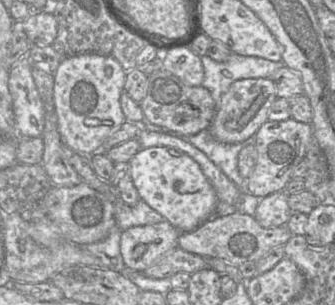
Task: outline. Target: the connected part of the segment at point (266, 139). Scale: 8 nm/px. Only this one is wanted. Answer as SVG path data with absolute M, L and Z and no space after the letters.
M292 117L283 121L267 120L254 135L257 161L245 182L245 191L256 197L266 197L282 191L291 180L292 173L306 155L313 138L313 128L309 123L296 121Z

